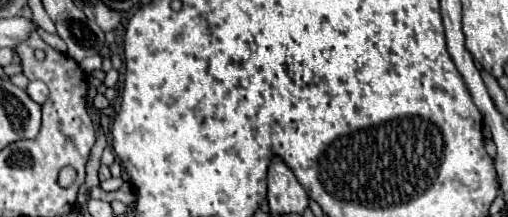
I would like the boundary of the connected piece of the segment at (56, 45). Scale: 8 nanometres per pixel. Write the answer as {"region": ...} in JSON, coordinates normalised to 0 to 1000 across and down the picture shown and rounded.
{"region":[[[77,124],[73,152],[77,152],[77,171],[81,171],[89,198],[96,198],[108,235],[116,235],[116,244],[132,244],[132,207],[124,198],[124,180],[120,180],[116,161],[100,161],[100,152],[93,152],[93,143],[81,134],[81,124]]]}

